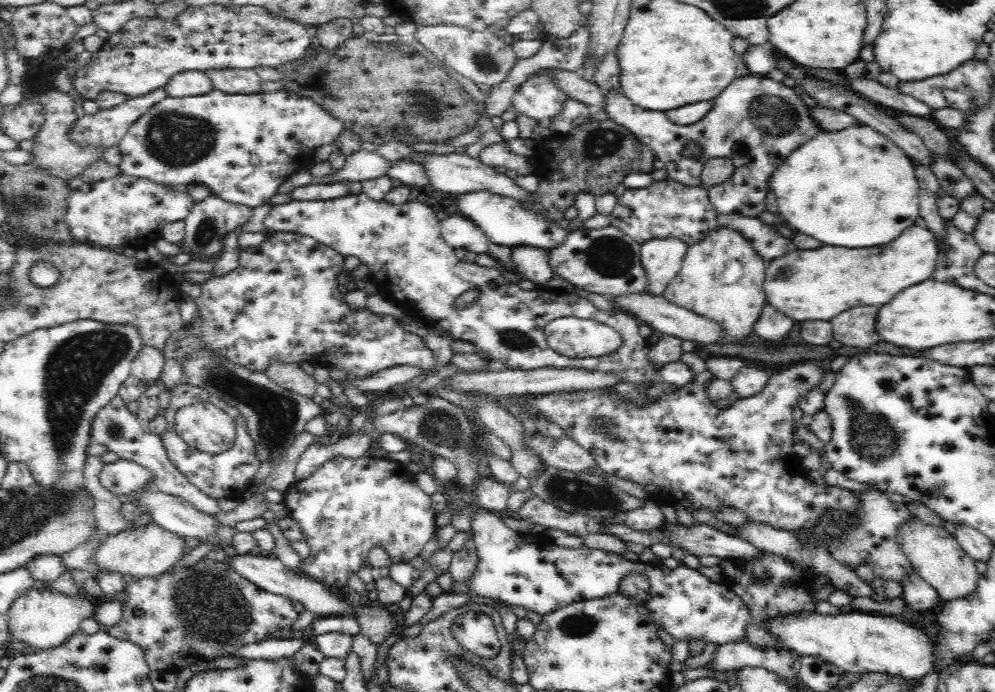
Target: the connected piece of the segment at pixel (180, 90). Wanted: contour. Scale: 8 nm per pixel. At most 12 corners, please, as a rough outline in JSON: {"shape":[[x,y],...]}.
{"shape":[[186,70],[164,86],[172,98],[194,97],[213,89],[206,73]]}

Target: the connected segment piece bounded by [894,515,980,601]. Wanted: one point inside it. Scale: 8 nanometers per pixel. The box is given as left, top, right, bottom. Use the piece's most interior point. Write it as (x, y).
(934, 553)

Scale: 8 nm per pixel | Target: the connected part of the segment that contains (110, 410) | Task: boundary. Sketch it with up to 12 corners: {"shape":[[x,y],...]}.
{"shape":[[116,395],[94,415],[90,444],[151,470],[152,487],[220,512],[168,459],[160,435]]}

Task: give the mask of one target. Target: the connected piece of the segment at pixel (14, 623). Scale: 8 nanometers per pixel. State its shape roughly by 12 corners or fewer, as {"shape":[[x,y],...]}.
{"shape":[[31,588],[8,609],[11,640],[60,646],[96,603]]}

